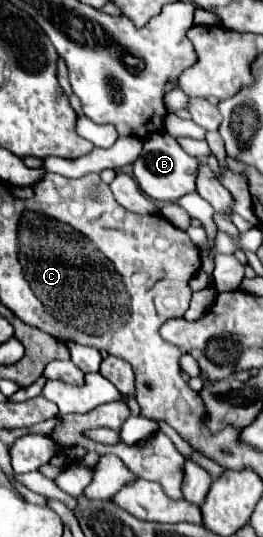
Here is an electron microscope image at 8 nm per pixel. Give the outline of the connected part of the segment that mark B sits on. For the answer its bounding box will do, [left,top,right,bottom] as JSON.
[133,133,201,203]

